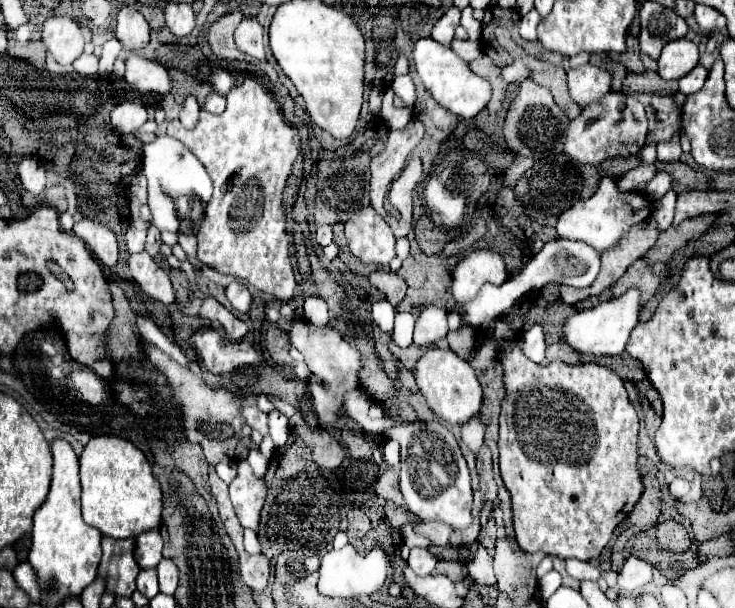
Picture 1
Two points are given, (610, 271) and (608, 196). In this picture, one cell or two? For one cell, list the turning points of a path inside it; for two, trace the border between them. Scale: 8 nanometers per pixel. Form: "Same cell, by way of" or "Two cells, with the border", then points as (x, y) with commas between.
Two cells, with the border (600, 254), (613, 250), (619, 244), (619, 241), (622, 241), (622, 238), (631, 230), (631, 227), (638, 225), (641, 219), (647, 220), (650, 218)

